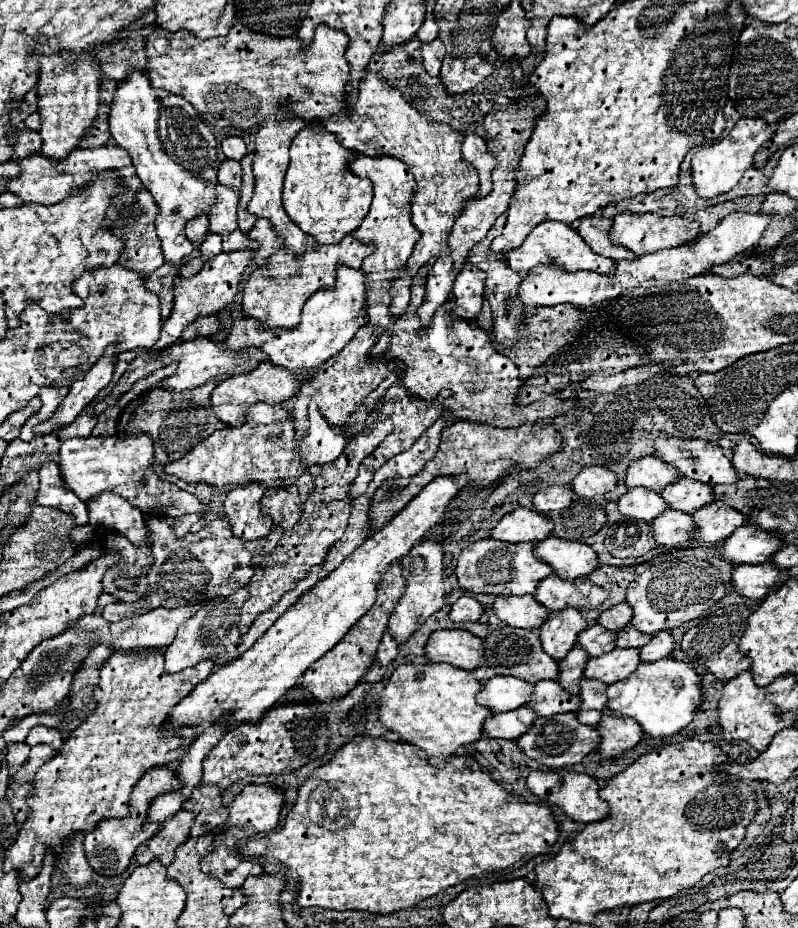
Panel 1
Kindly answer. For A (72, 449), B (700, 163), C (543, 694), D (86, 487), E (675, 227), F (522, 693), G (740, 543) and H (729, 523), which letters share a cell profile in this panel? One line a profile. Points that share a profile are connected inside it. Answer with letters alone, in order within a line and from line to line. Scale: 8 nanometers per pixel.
A D
B
C
E
F
G
H

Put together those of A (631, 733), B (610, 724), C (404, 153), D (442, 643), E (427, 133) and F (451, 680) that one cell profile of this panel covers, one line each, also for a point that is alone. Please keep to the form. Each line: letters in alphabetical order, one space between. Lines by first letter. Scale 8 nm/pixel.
A B
C E
D
F

